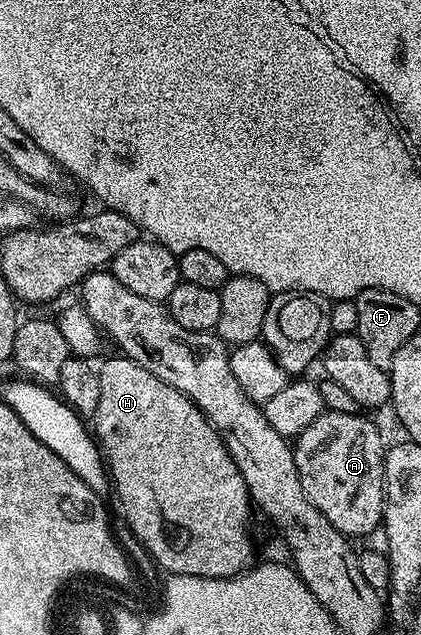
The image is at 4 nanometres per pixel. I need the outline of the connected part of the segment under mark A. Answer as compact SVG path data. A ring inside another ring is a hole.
M324 410L319 418L307 428L303 434L296 436L295 442L292 444L293 456L295 457L295 469L299 473L299 481L303 481L303 493L307 493L307 497L311 501L311 505L315 505L315 509L319 509L319 513L323 513L323 517L327 517L327 521L331 521L331 525L335 530L346 537L354 537L353 535L369 535L373 530L382 526L385 518L385 453L387 443L381 440L381 435L377 432L377 427L369 419L364 419L361 413L341 413Z

